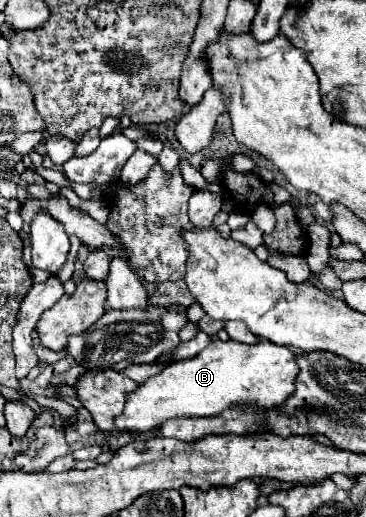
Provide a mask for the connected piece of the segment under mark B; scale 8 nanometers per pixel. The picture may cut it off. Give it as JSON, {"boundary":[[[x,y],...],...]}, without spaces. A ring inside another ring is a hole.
{"boundary":[[[212,341],[192,359],[174,361],[158,375],[128,393],[122,415],[116,417],[116,435],[150,433],[174,417],[216,417],[230,407],[272,409],[280,407],[294,393],[298,367],[294,353],[268,341],[244,345],[238,341]]]}

